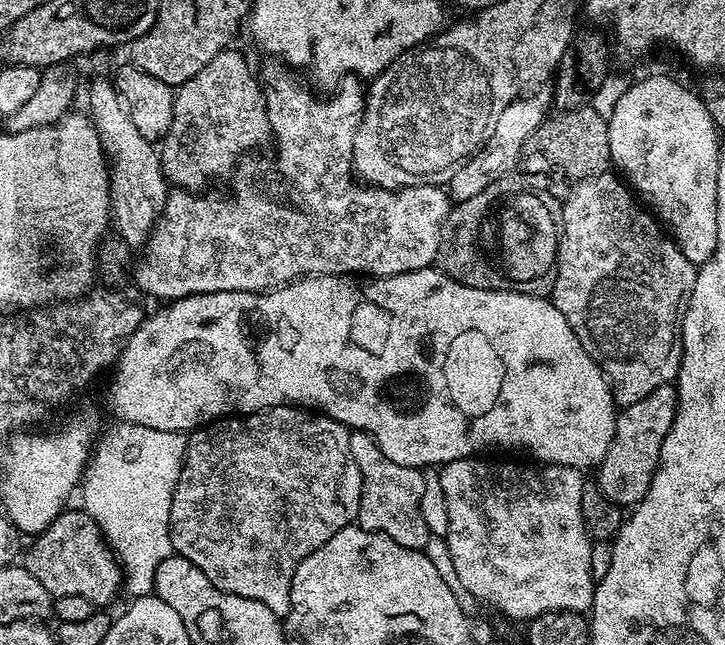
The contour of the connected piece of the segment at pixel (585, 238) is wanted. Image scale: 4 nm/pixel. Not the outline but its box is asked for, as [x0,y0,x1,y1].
[550,174,697,406]

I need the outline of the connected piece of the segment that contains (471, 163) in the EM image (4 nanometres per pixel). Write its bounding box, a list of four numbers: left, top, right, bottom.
[448,86,554,203]

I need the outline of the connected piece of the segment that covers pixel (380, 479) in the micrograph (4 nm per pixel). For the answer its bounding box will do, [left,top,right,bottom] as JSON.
[350,431,429,550]

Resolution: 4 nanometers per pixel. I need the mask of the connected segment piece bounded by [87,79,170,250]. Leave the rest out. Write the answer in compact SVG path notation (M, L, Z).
M111 79L93 82L92 89L88 92L88 108L90 119L100 134L100 144L111 164L114 228L120 231L119 239L129 249L143 249L156 227L156 221L163 213L170 191L164 167L160 165L157 145L147 140L138 126L134 126L130 110Z

